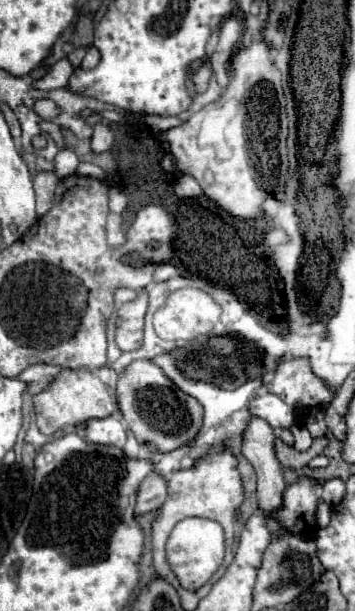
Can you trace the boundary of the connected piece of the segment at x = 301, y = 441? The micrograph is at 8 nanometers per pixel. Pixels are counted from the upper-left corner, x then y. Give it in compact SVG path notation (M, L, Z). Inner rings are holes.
M293 425L291 431L295 435L295 449L297 451L307 451L311 447L311 441L313 441L311 435L309 435L309 431L305 427L299 427L299 425Z

